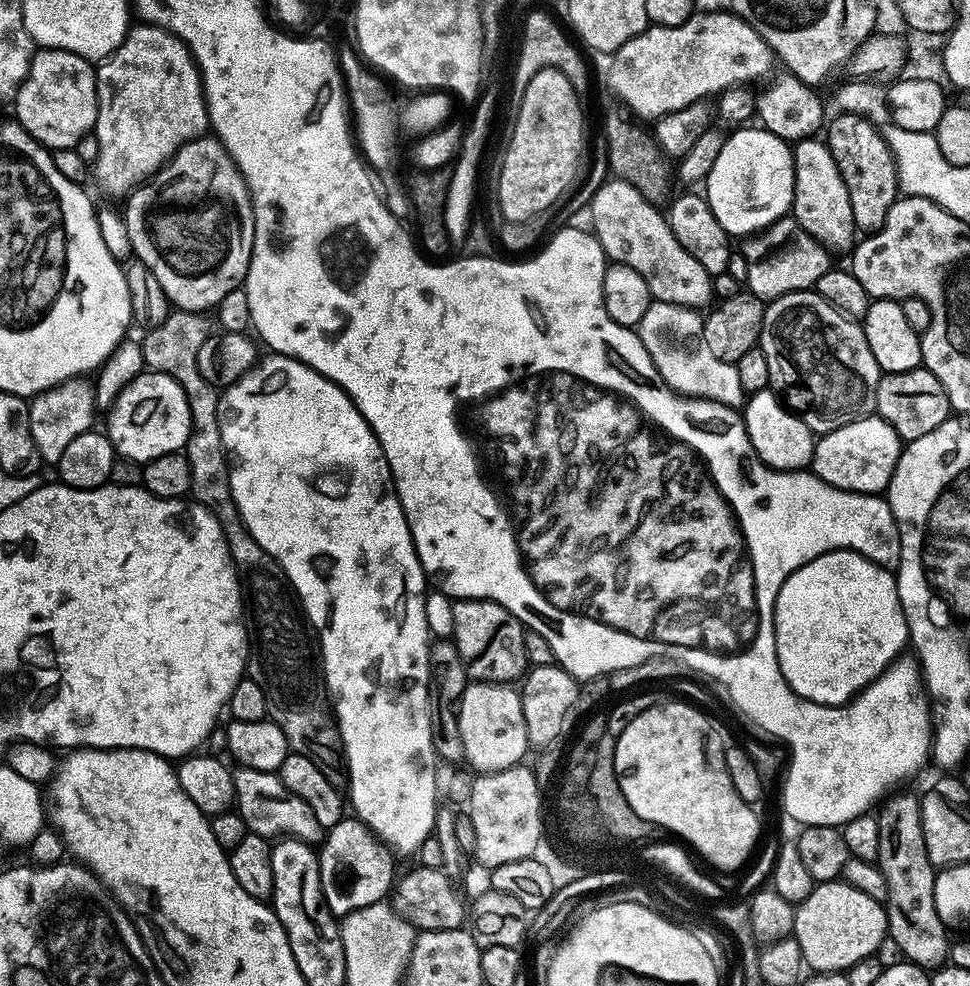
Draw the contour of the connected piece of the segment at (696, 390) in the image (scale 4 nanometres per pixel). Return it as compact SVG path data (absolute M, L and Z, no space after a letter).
M657 300L642 314L638 331L646 354L650 354L658 374L673 392L693 401L712 401L727 406L745 403L746 393L739 382L736 365L714 358L714 353L706 346L704 316L697 309Z

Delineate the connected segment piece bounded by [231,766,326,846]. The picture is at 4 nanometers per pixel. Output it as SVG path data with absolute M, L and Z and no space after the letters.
M239 766L231 769L234 786L234 808L246 822L249 833L265 838L291 838L304 840L313 846L319 845L326 835L326 829L314 818L310 806L291 792L279 775L253 768Z

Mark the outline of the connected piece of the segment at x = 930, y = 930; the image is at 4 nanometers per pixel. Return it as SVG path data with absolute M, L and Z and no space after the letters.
M900 792L886 800L879 805L880 812L876 816L878 858L875 863L879 864L888 886L888 936L896 943L897 950L904 955L901 957L907 963L917 964L925 970L935 970L949 959L950 939L949 929L942 918L938 918L938 910L934 906L934 882L938 872L926 854L920 796Z

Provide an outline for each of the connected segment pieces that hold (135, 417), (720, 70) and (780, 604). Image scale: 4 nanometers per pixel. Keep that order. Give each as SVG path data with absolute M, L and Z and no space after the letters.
M145 370L135 376L118 394L118 398L107 409L108 428L106 435L116 450L117 457L134 460L143 466L162 454L178 452L188 447L192 433L190 406L182 386L174 378L161 372Z
M731 10L725 12L697 11L682 26L649 26L630 42L626 42L611 57L612 69L608 72L608 84L617 101L632 111L633 116L652 122L657 118L682 110L691 104L699 104L715 98L733 87L732 72L740 80L756 80L771 64L774 57L771 48L742 17Z
M848 549L824 552L804 563L782 584L775 599L779 669L796 694L820 705L841 707L871 687L908 641L908 624L898 598L895 573Z

